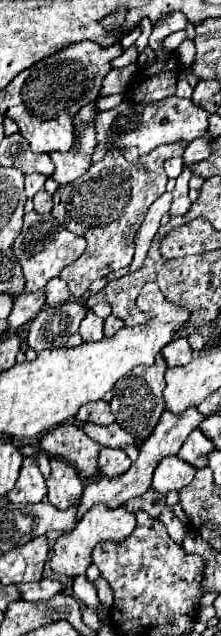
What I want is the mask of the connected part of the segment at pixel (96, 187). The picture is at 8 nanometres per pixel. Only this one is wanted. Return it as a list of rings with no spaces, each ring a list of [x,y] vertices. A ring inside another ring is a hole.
[[[187,143],[159,145],[145,155],[145,161],[137,159],[133,163],[111,147],[99,147],[93,153],[93,163],[85,175],[81,175],[75,183],[59,185],[53,195],[55,207],[51,213],[61,225],[77,235],[83,235],[87,242],[83,255],[61,273],[61,279],[69,285],[71,295],[77,301],[83,299],[95,279],[119,271],[133,261],[139,225],[143,223],[143,217],[153,201],[165,193],[165,185],[169,181],[163,163],[171,157],[181,157],[185,147]]]

